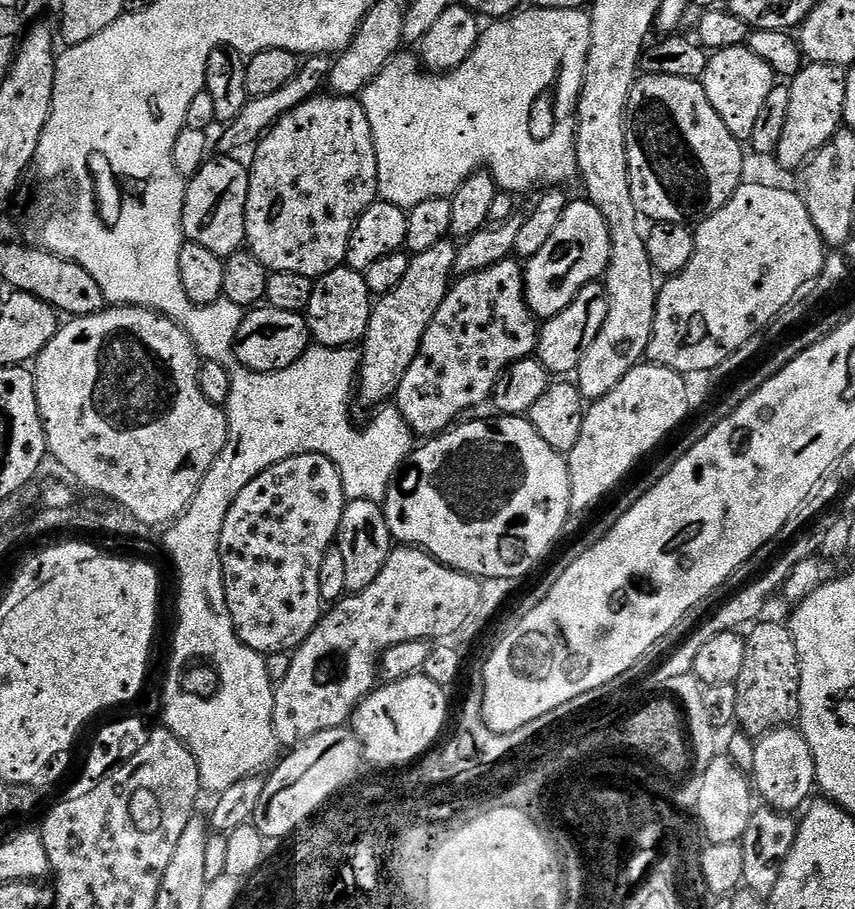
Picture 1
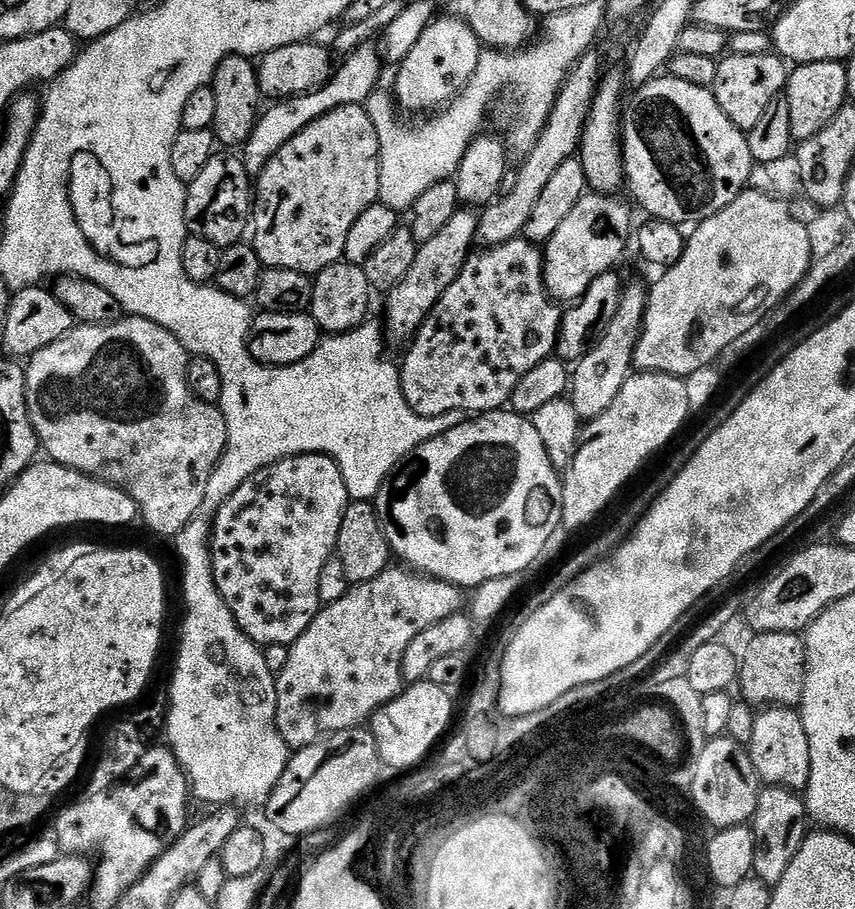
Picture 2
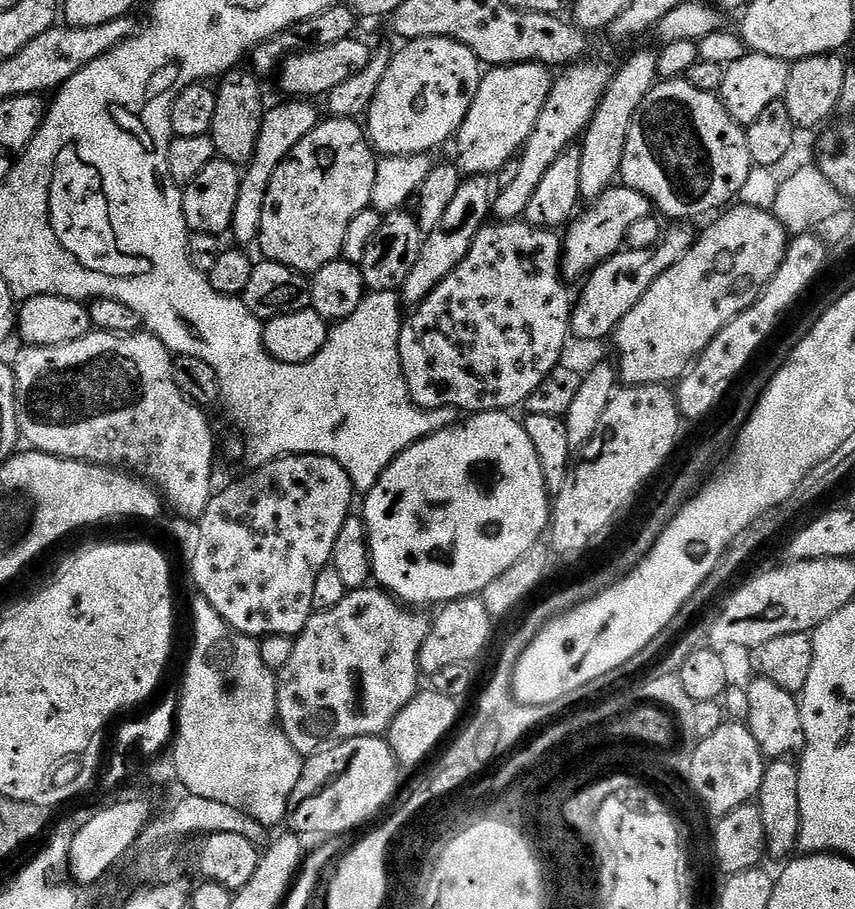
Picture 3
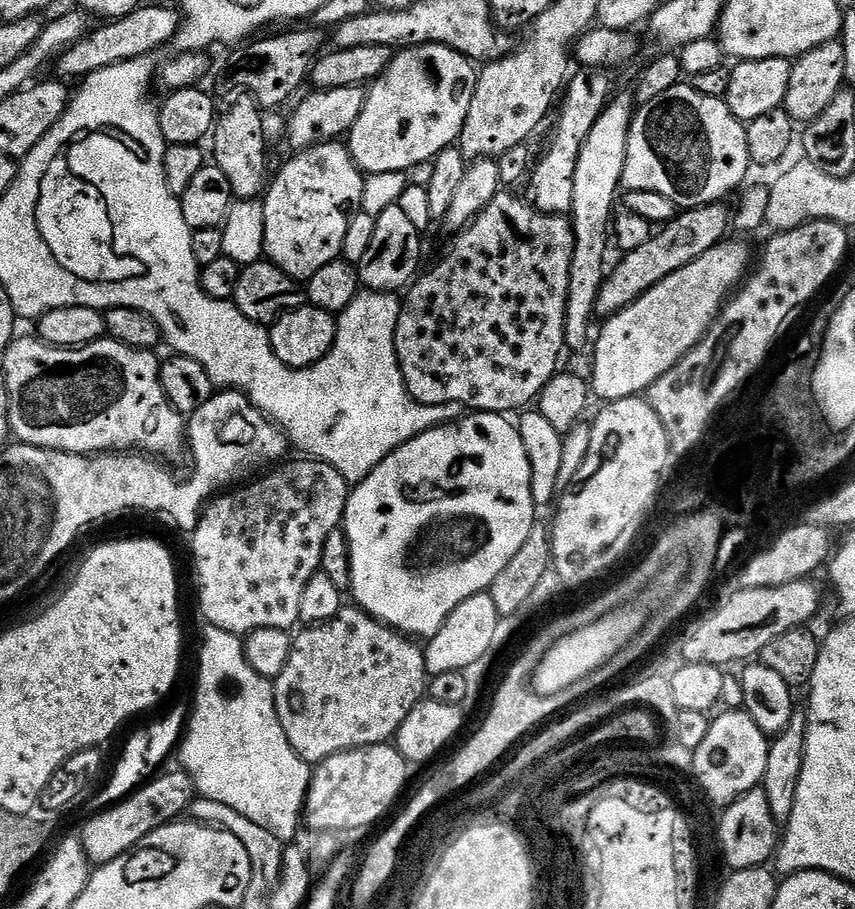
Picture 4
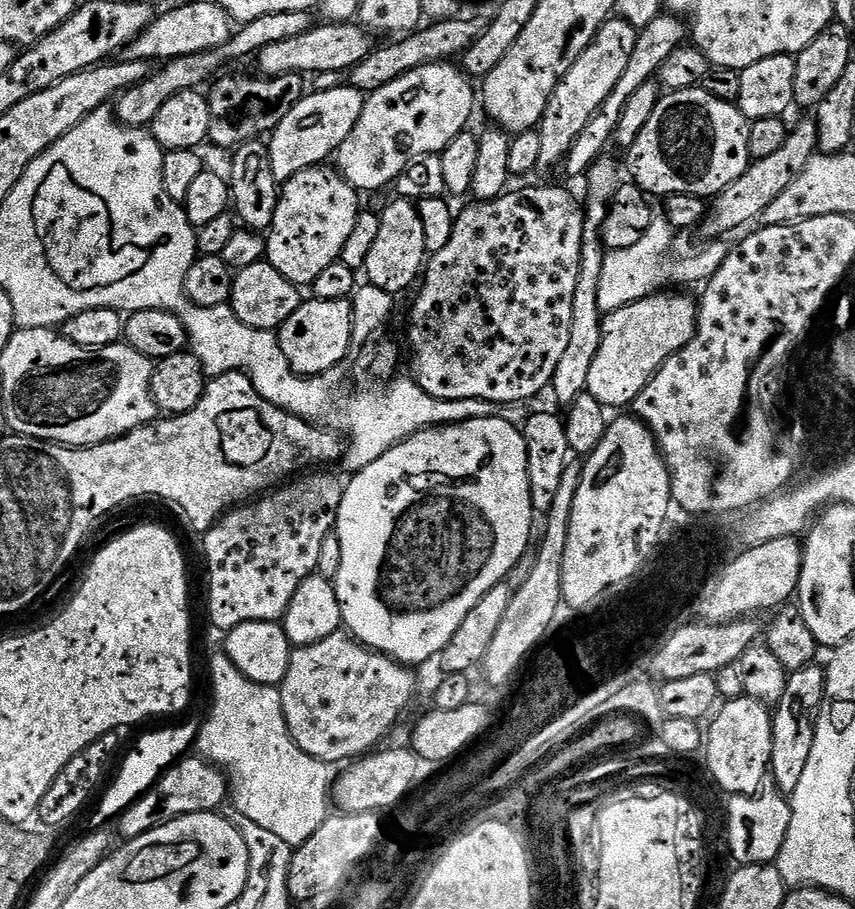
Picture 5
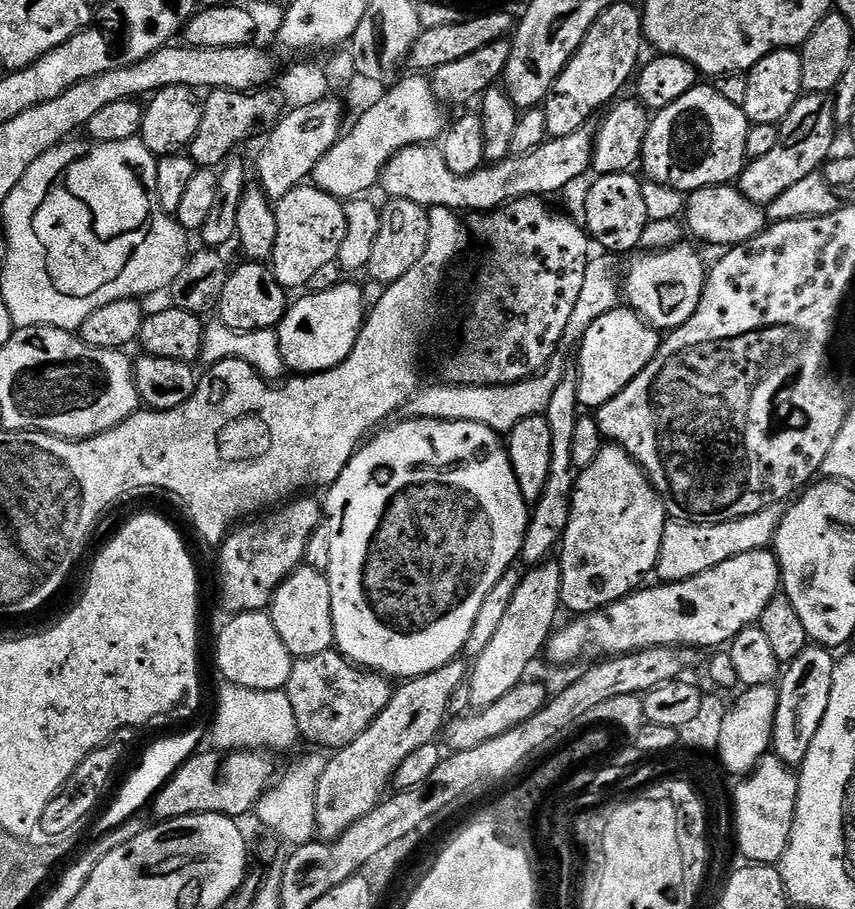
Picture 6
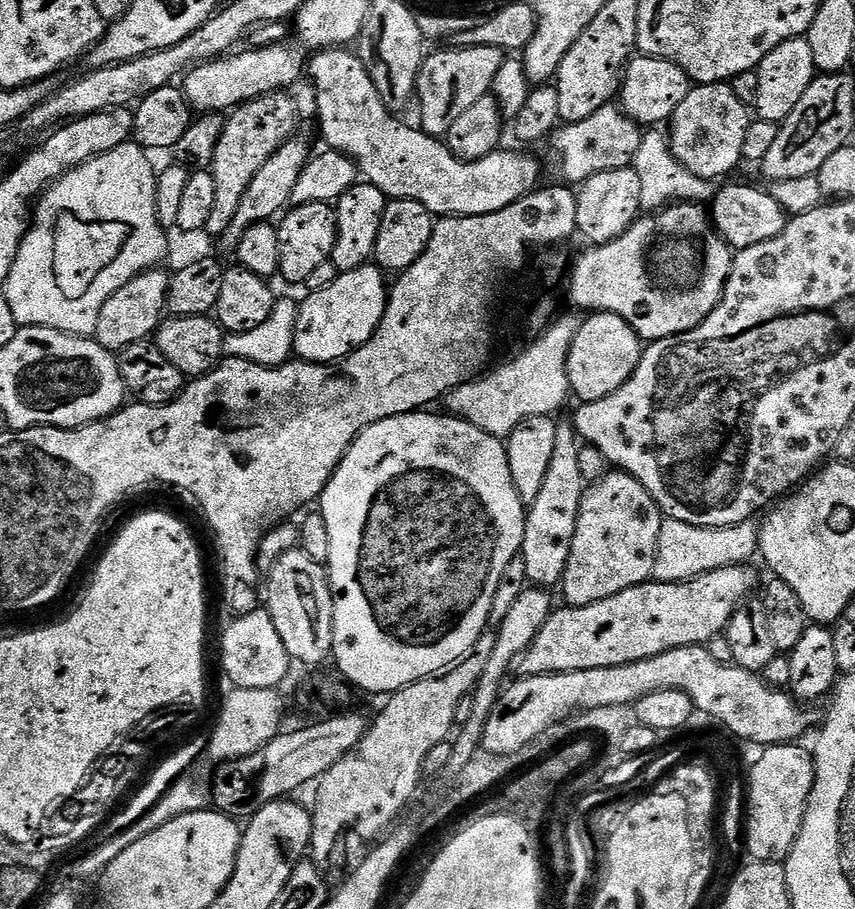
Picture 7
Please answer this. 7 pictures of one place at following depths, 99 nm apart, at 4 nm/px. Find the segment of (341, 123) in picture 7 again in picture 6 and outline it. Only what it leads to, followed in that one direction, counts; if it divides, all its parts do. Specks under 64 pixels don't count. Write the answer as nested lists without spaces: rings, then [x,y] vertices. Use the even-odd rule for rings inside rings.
[[[595,119],[587,120],[578,126],[578,130],[574,130],[574,134],[553,136],[532,152],[507,156],[502,162],[488,164],[465,176],[454,174],[454,170],[446,166],[446,158],[442,158],[439,147],[415,144],[402,150],[384,167],[382,188],[389,192],[387,195],[393,200],[418,202],[426,209],[450,208],[464,214],[491,212],[511,200],[521,200],[527,196],[548,198],[551,192],[560,192],[575,180],[589,175],[597,127]]]

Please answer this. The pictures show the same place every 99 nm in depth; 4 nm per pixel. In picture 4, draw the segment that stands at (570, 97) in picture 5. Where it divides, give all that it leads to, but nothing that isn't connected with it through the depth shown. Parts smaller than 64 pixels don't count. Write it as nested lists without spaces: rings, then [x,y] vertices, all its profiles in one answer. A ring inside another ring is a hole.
[[[573,75],[567,81],[566,91],[562,96],[562,103],[559,105],[560,117],[556,120],[556,137],[548,148],[544,157],[535,161],[530,175],[530,203],[533,208],[546,214],[555,216],[568,216],[574,206],[574,170],[578,170],[578,154],[582,154],[582,146],[594,130],[594,122],[602,114],[606,103],[606,96],[600,93],[600,88],[592,84],[588,76]]]

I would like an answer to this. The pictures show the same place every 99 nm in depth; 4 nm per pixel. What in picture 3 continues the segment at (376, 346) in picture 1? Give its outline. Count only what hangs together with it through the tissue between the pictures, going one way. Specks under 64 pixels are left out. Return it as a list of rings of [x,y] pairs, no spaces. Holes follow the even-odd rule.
[[[472,176],[460,183],[458,195],[450,202],[442,222],[438,222],[438,226],[425,235],[418,262],[414,262],[414,270],[410,270],[406,282],[398,290],[405,305],[415,306],[423,302],[436,289],[438,282],[442,282],[442,278],[446,278],[446,274],[453,272],[458,262],[466,258],[472,240],[478,238],[478,234],[489,223],[493,199],[494,184],[489,177]]]

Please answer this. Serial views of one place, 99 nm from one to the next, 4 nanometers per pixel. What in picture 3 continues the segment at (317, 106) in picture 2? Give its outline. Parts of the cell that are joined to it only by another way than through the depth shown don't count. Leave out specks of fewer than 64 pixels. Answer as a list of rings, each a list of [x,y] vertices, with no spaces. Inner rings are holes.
[[[292,98],[288,104],[276,104],[267,109],[262,118],[262,130],[258,130],[258,146],[254,146],[254,154],[252,159],[248,161],[243,169],[240,178],[240,189],[238,190],[238,203],[234,206],[234,218],[232,219],[232,227],[230,236],[233,236],[235,243],[240,246],[248,246],[244,244],[255,245],[260,239],[260,227],[262,226],[262,210],[266,206],[266,190],[270,190],[270,182],[274,178],[274,170],[278,170],[278,166],[282,166],[282,162],[294,150],[294,146],[298,146],[298,142],[302,142],[302,138],[306,138],[306,134],[310,134],[310,130],[314,130],[322,119],[322,113],[315,108],[315,103],[309,102],[304,98]]]

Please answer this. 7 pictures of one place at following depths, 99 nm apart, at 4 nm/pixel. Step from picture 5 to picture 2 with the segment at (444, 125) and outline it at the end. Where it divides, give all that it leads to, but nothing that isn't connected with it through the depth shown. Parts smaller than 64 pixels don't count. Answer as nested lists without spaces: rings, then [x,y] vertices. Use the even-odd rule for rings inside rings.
[[[451,14],[442,16],[433,19],[432,24],[422,30],[422,38],[418,38],[414,50],[410,50],[410,54],[406,54],[404,61],[395,69],[394,100],[403,111],[405,108],[408,112],[428,114],[443,109],[470,82],[474,70],[478,70],[482,45],[474,30]]]

